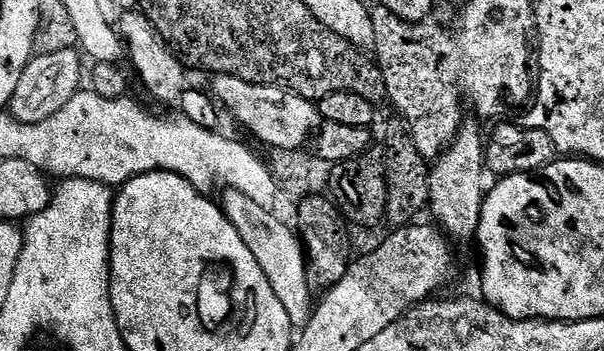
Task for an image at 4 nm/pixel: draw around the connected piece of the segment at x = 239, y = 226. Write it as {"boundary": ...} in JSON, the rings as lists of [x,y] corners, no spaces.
{"boundary":[[[227,188],[224,193],[220,208],[226,214],[227,220],[232,222],[237,234],[241,235],[242,242],[252,251],[253,258],[269,280],[273,294],[280,299],[281,306],[289,315],[292,327],[303,329],[314,312],[315,300],[313,291],[308,286],[306,255],[298,235],[279,218],[281,216],[278,213],[253,202],[253,198],[241,194],[241,190]]]}

